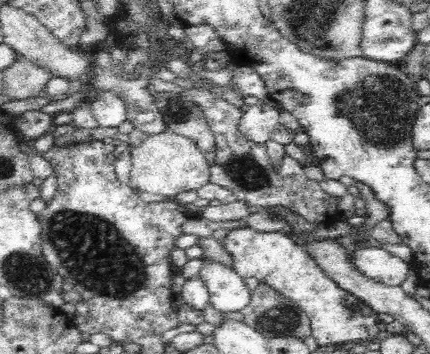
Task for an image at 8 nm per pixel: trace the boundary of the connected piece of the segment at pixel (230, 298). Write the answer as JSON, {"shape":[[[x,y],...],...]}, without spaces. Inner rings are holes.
{"shape":[[[206,263],[200,270],[210,292],[209,305],[219,313],[239,315],[250,301],[251,289],[244,284],[235,269]]]}

